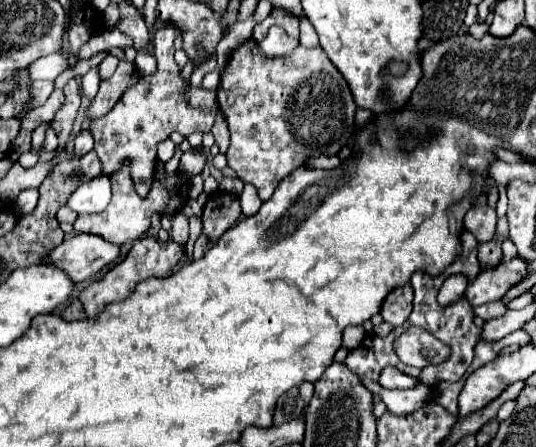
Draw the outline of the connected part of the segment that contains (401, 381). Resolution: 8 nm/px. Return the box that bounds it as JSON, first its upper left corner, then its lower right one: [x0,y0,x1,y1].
[378,367,420,389]

